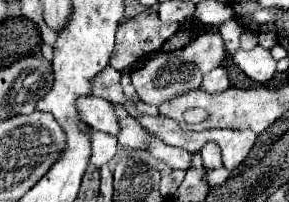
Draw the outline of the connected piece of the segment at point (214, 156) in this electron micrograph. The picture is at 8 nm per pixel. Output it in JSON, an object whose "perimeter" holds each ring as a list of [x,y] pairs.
{"perimeter":[[[209,141],[203,149],[201,149],[201,157],[203,157],[203,165],[205,169],[213,169],[213,167],[221,167],[221,149],[215,141]]]}

